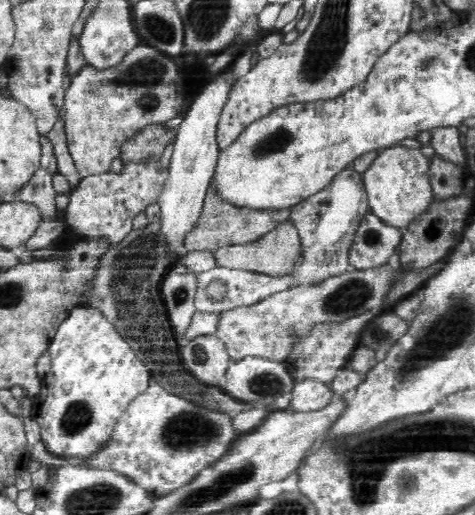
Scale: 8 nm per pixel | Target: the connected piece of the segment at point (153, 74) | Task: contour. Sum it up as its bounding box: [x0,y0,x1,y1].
[63,43,181,177]

